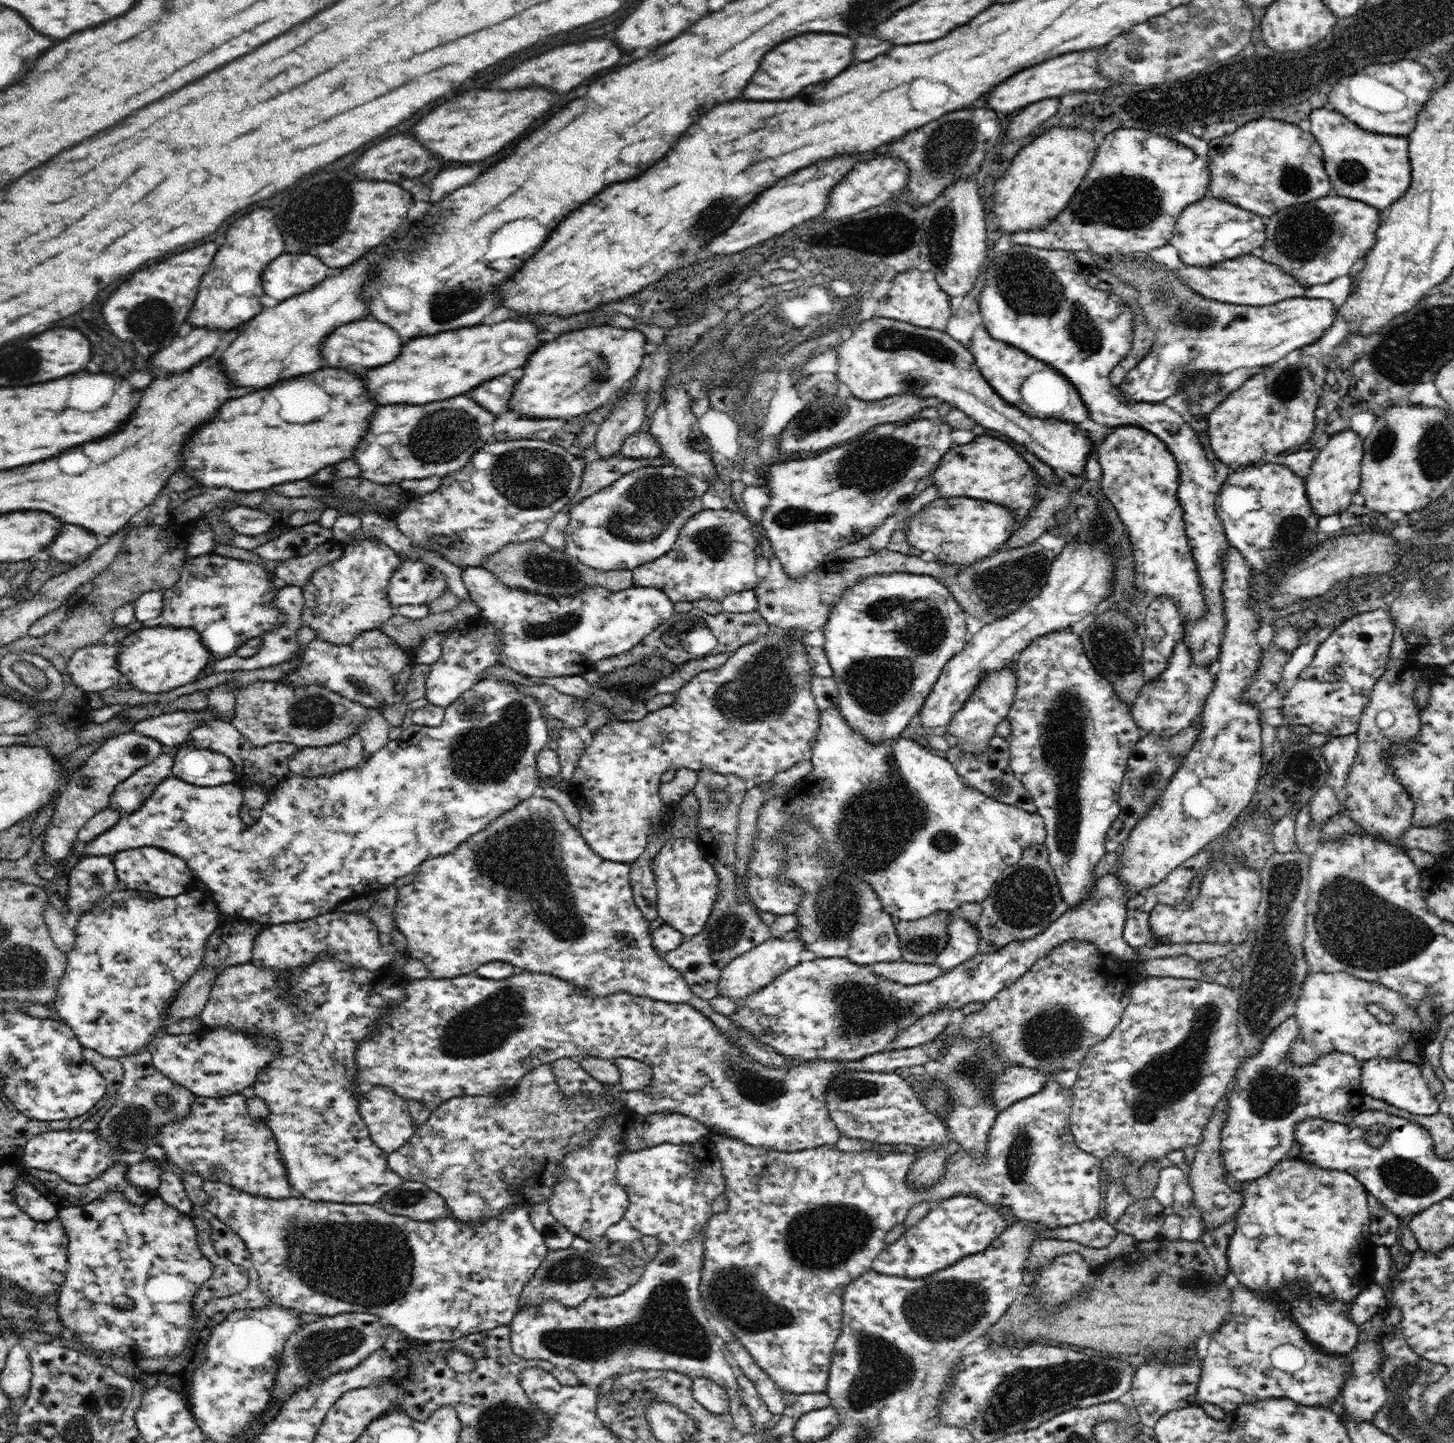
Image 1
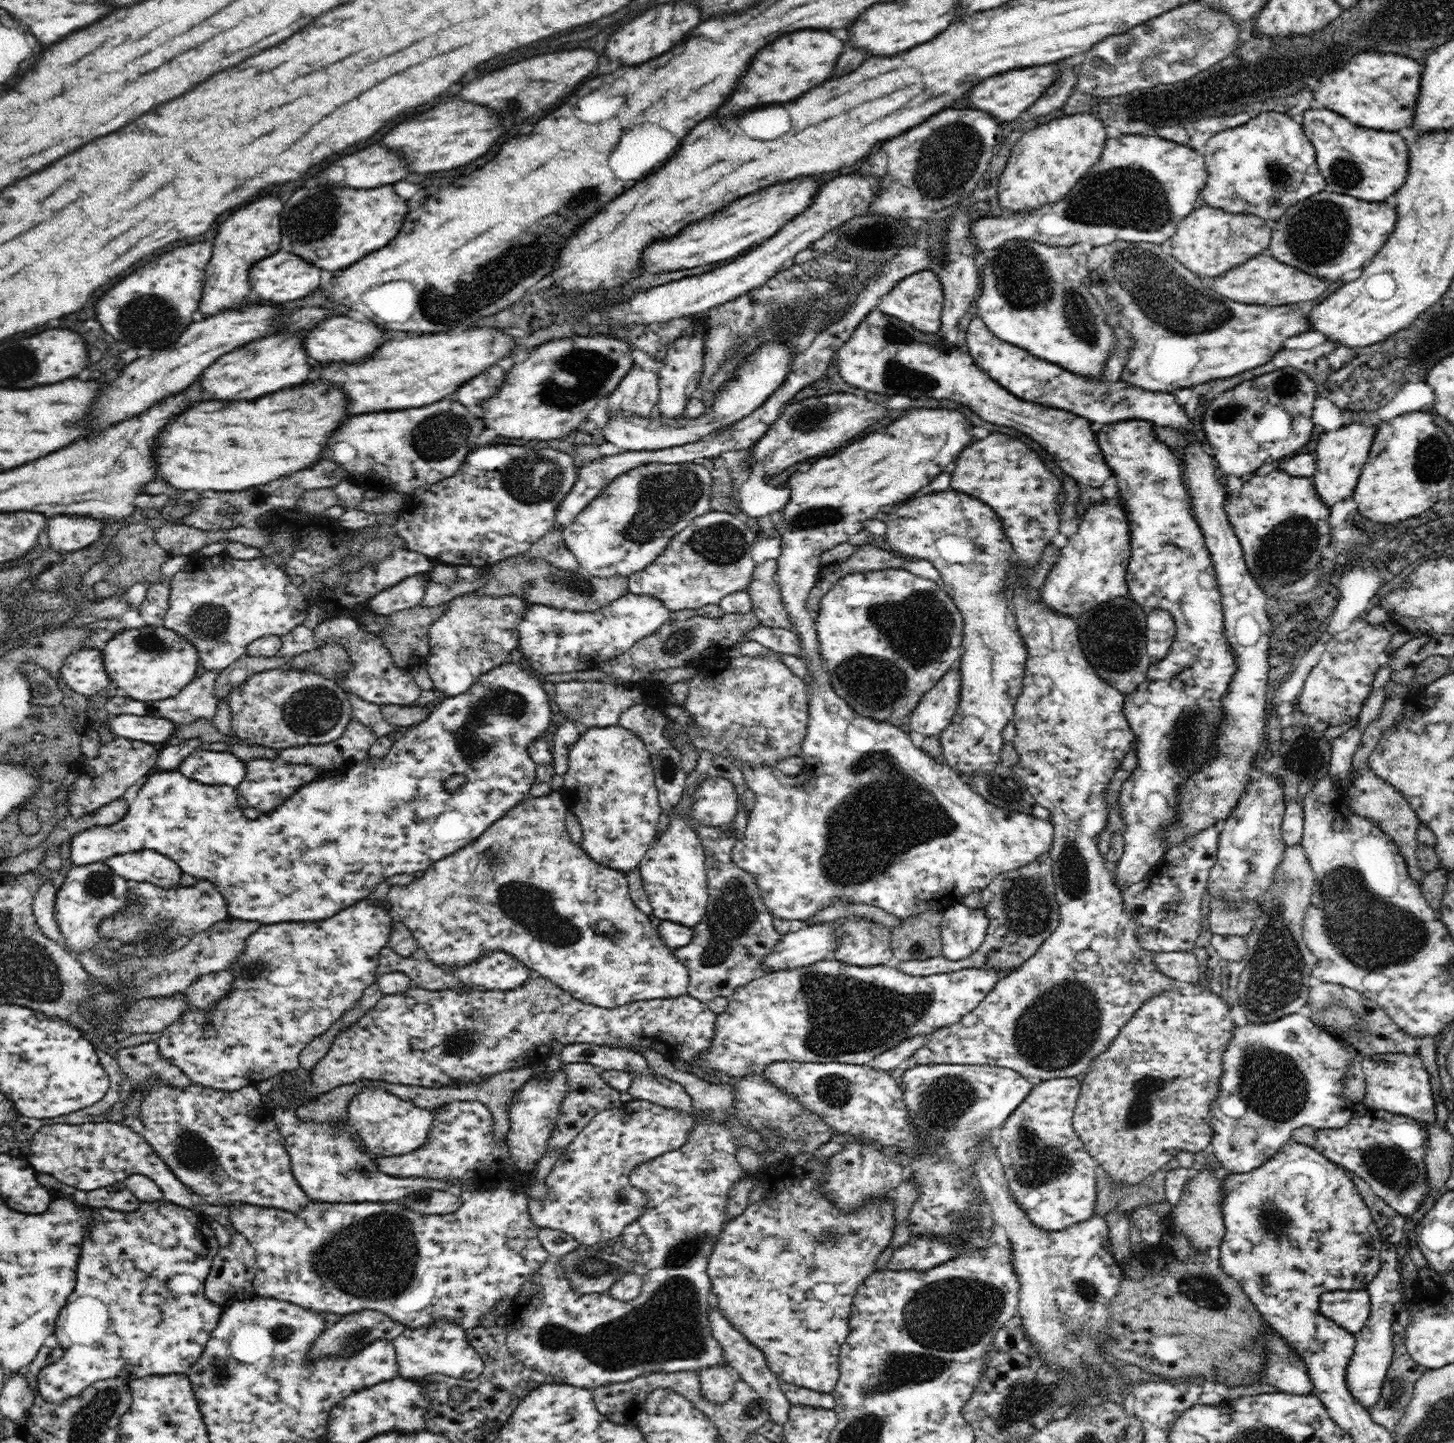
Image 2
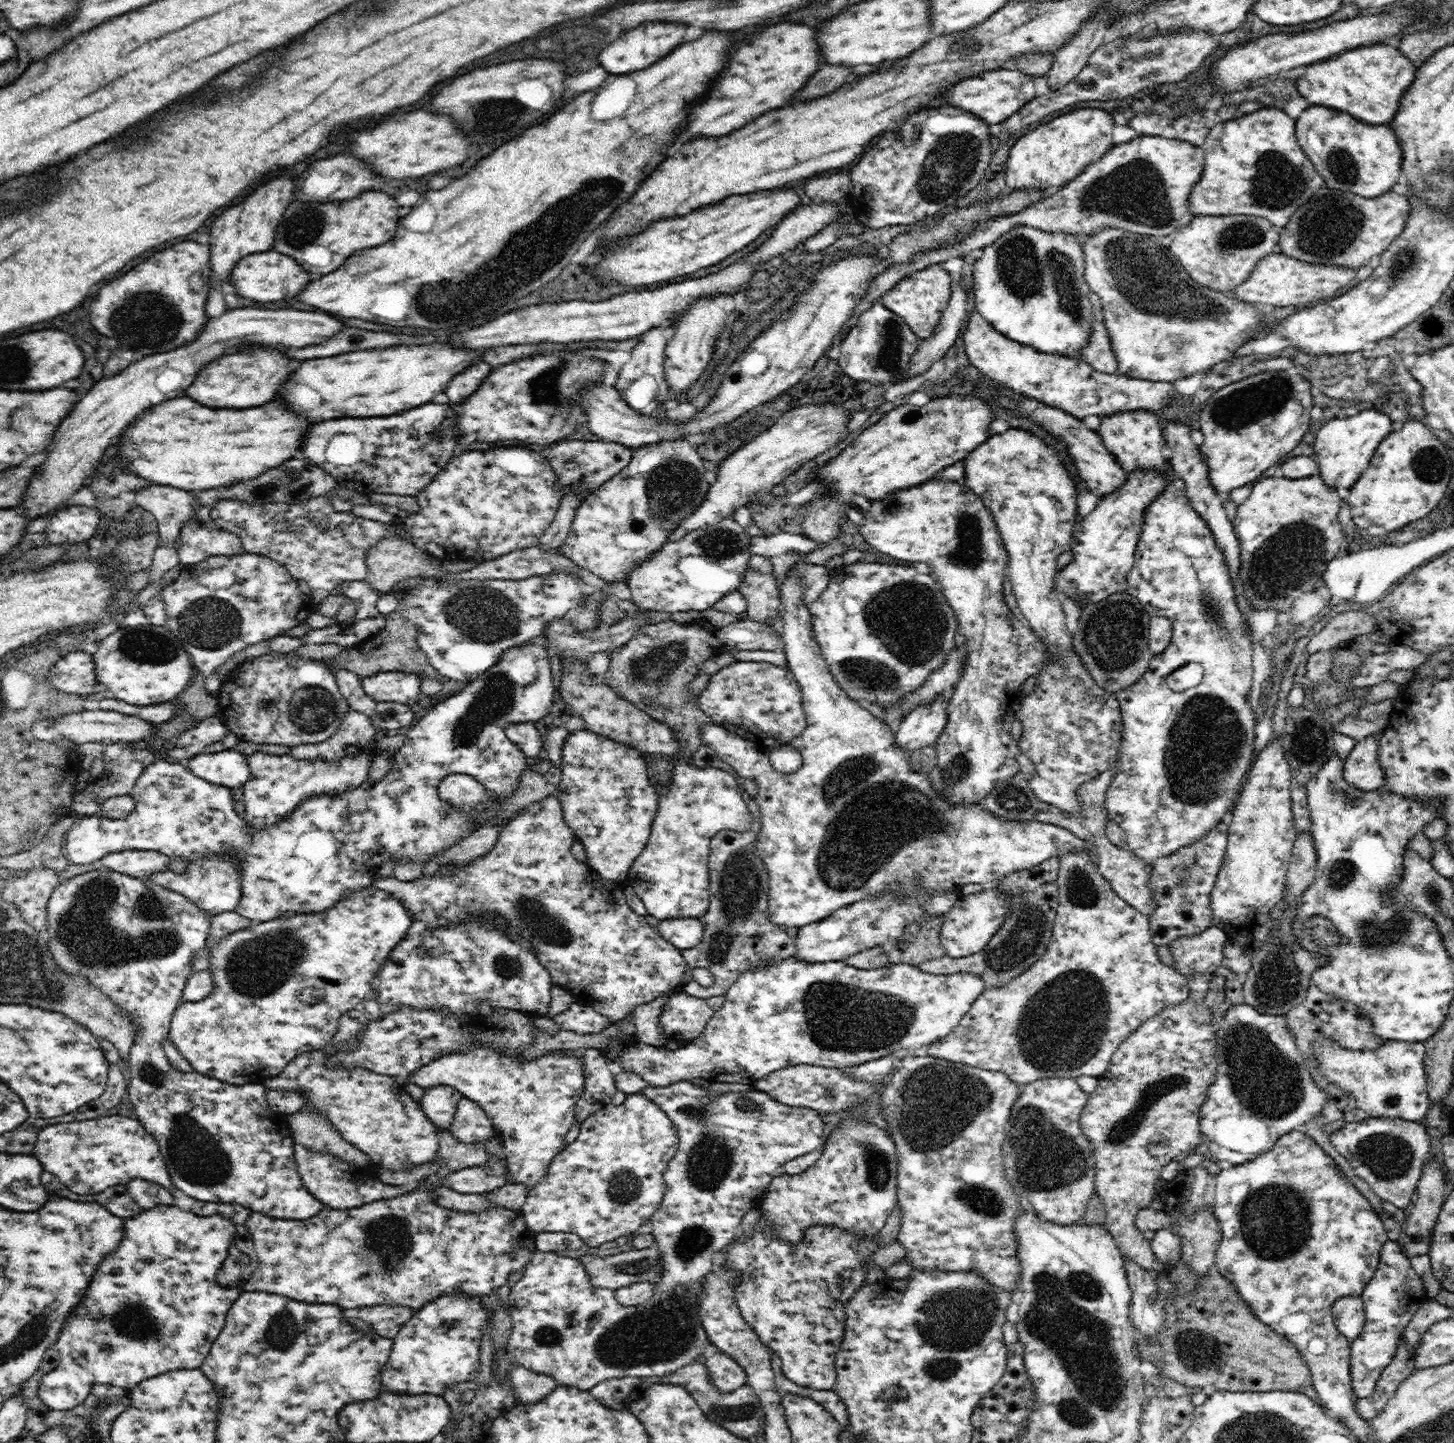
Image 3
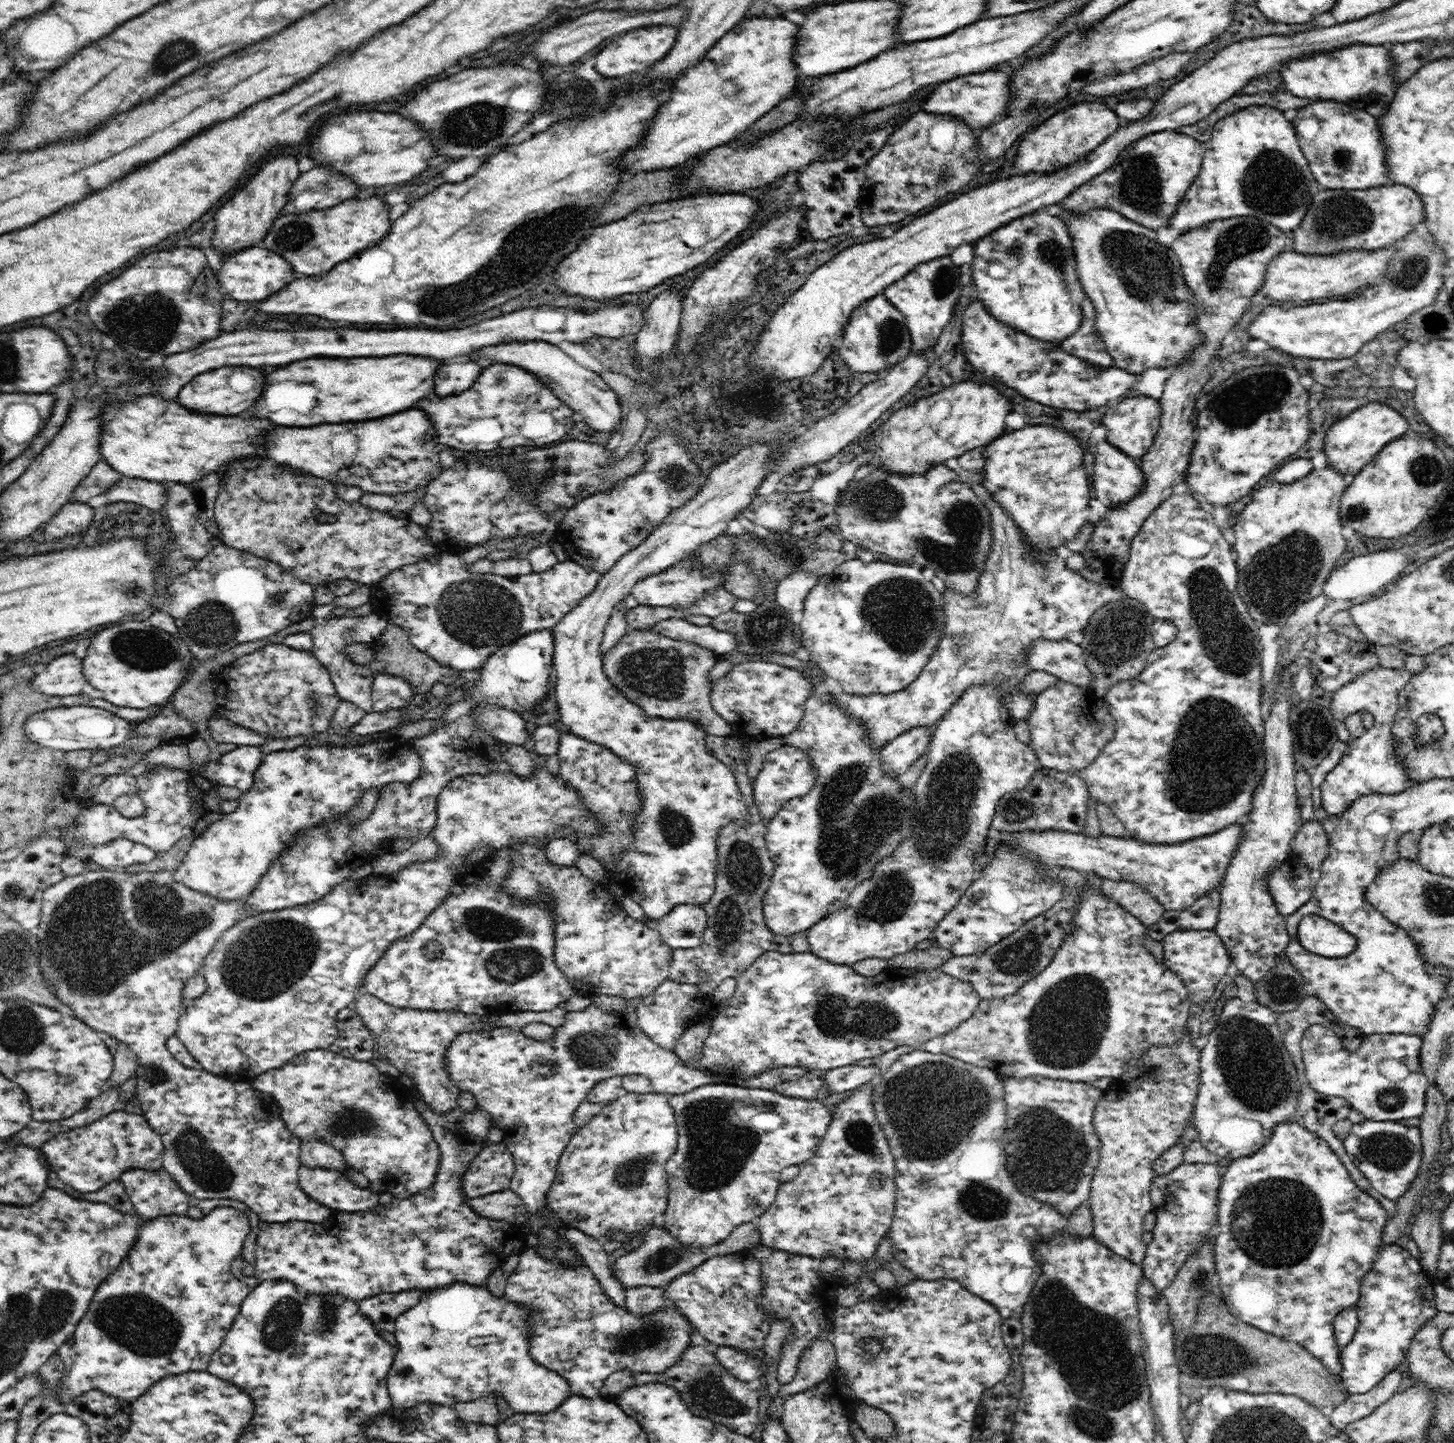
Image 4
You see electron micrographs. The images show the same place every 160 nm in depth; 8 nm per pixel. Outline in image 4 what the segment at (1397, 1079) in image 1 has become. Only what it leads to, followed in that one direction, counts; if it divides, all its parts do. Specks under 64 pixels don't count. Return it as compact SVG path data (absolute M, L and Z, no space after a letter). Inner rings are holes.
M1320 1024L1308 1027L1302 1037L1301 1050L1309 1086L1322 1095L1345 1098L1367 1120L1400 1121L1421 1116L1429 1084L1420 1066L1423 1036L1400 1033L1365 1035L1363 1039L1357 1052L1350 1052L1333 1030ZM1388 1059L1406 1064L1410 1070L1408 1076L1396 1083L1384 1076L1380 1062Z

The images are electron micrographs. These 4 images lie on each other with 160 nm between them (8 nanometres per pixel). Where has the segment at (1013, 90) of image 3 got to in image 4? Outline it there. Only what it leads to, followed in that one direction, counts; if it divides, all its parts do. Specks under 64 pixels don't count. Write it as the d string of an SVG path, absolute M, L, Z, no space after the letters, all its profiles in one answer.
M984 72L984 74L968 74L962 78L954 78L950 82L942 82L936 90L926 98L922 110L928 114L952 114L964 120L972 129L988 127L992 120L1000 120L1010 102L1010 84L1008 78L1000 72Z

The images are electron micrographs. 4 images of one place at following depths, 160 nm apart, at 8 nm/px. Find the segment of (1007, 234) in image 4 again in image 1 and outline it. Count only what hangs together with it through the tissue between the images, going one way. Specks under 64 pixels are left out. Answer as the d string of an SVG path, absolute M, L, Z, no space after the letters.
M1014 244L1010 250L996 252L988 265L986 280L979 298L979 311L986 330L992 338L1004 341L1012 346L1018 346L1021 351L1030 356L1052 364L1056 370L1070 379L1072 385L1078 389L1084 405L1088 408L1088 418L1113 429L1122 425L1136 425L1156 435L1167 446L1176 459L1178 470L1178 490L1176 496L1184 512L1183 518L1192 557L1196 561L1197 572L1200 576L1206 614L1196 622L1183 622L1182 639L1188 646L1190 655L1196 665L1216 664L1220 656L1221 638L1224 632L1224 586L1223 556L1231 547L1223 523L1215 510L1216 496L1221 484L1216 480L1216 469L1206 457L1206 452L1200 443L1196 431L1182 419L1174 408L1163 403L1134 403L1120 400L1118 385L1109 379L1112 369L1128 354L1132 346L1132 319L1135 312L1126 305L1126 300L1113 292L1104 292L1092 288L1088 282L1092 264L1096 258L1088 251L1049 251L1028 245Z

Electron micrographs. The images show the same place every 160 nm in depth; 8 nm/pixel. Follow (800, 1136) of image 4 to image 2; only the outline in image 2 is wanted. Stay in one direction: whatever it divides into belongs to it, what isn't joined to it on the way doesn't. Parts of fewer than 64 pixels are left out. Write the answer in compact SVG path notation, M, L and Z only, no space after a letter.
M632 1074L632 1082L630 1082L630 1088L628 1092L636 1099L649 1100L650 1102L659 1104L660 1106L665 1106L666 1108L671 1108L672 1110L677 1110L678 1113L686 1113L694 1117L694 1130L688 1135L688 1140L680 1147L678 1150L672 1150L662 1156L661 1159L650 1160L650 1162L642 1162L638 1164L638 1168L634 1168L630 1172L630 1183L634 1187L644 1191L648 1195L648 1202L642 1210L642 1216L638 1218L640 1226L643 1228L644 1234L650 1239L651 1250L646 1255L646 1274L644 1276L644 1289L643 1292L634 1300L621 1301L612 1297L612 1295L607 1293L588 1293L578 1295L572 1287L570 1287L570 1280L568 1277L564 1277L564 1271L560 1265L560 1260L550 1259L544 1264L543 1267L538 1269L538 1272L527 1282L523 1284L520 1292L515 1296L515 1299L511 1302L510 1306L512 1312L517 1312L519 1318L519 1323L515 1325L514 1328L508 1326L507 1334L507 1345L509 1351L528 1368L532 1370L537 1370L542 1374L551 1374L555 1376L558 1380L561 1380L564 1384L571 1384L572 1386L595 1389L599 1386L609 1385L617 1382L626 1382L635 1379L636 1376L642 1376L644 1373L650 1372L682 1372L689 1370L700 1370L701 1368L710 1368L711 1366L724 1365L726 1364L722 1347L720 1343L713 1337L711 1326L709 1323L709 1311L710 1307L708 1305L708 1294L712 1291L712 1283L710 1282L710 1277L707 1273L707 1265L714 1250L714 1244L724 1228L724 1224L730 1219L726 1217L726 1202L728 1202L728 1194L730 1194L730 1188L740 1180L740 1178L748 1178L749 1174L744 1170L744 1167L738 1163L736 1159L736 1148L743 1144L747 1146L750 1150L761 1154L764 1157L765 1165L767 1166L780 1166L780 1162L785 1162L788 1158L786 1153L782 1151L774 1151L774 1149L768 1149L764 1139L760 1139L760 1132L755 1132L749 1126L743 1126L740 1120L735 1116L734 1112L728 1116L728 1122L726 1124L719 1124L715 1122L709 1116L704 1114L697 1114L692 1107L692 1097L686 1092L686 1089L677 1082L670 1081L668 1078L662 1075L654 1074Z

